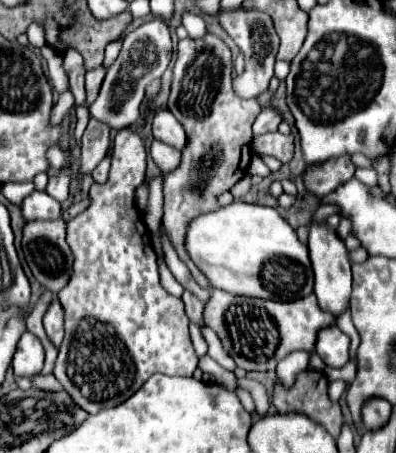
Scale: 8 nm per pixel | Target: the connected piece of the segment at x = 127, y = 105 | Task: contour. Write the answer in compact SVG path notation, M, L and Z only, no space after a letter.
M153 17L147 23L139 25L135 31L127 33L123 39L121 53L117 61L109 67L103 81L97 101L91 105L91 115L101 122L106 122L111 129L123 129L139 119L141 101L145 87L163 75L171 61L171 33L167 23L161 17Z

